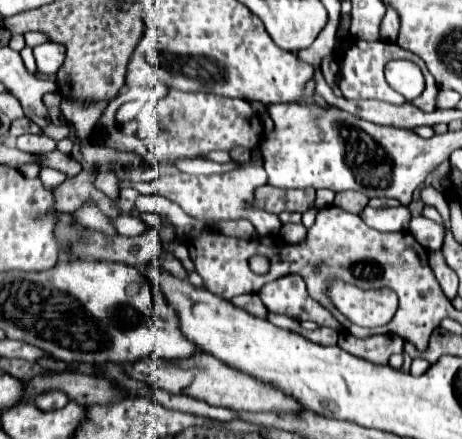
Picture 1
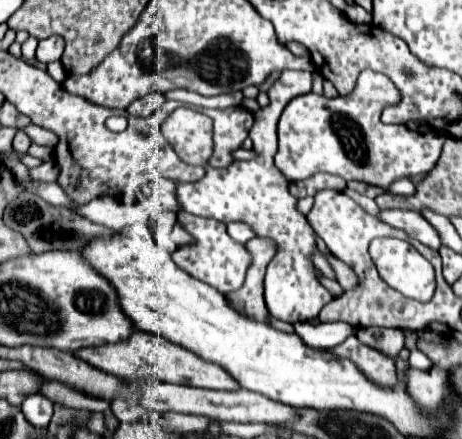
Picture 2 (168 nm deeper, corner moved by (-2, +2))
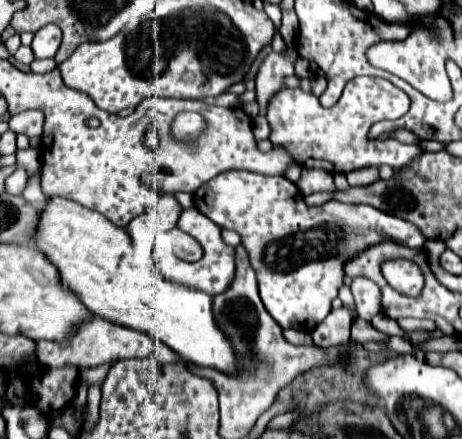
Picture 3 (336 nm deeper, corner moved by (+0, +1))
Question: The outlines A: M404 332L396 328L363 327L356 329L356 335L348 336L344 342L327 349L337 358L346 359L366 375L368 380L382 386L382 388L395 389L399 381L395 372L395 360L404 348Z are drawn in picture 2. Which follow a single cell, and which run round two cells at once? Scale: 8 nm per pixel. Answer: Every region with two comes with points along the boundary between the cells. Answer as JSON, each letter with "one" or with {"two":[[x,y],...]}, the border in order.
{"A":{"two":[[356,334],[356,337],[364,345],[368,345],[385,356],[395,359]]}}

